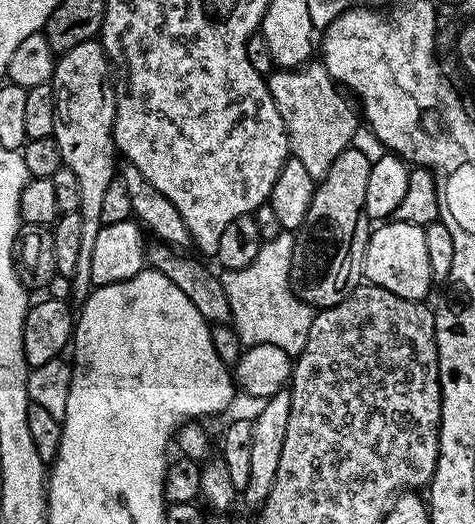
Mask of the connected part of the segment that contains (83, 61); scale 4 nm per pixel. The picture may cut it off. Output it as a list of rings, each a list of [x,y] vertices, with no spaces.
[[[89,39],[80,45],[72,45],[72,49],[61,52],[54,64],[54,78],[52,86],[56,97],[56,125],[54,126],[53,138],[62,154],[62,162],[72,173],[76,173],[76,181],[80,181],[80,205],[77,211],[80,213],[81,236],[80,257],[76,261],[76,269],[70,280],[70,289],[75,300],[81,301],[92,290],[92,248],[96,245],[96,233],[104,225],[100,217],[100,208],[104,202],[104,192],[108,185],[116,177],[116,163],[114,167],[114,114],[116,113],[116,83],[110,79],[112,64],[106,51],[98,39]]]

